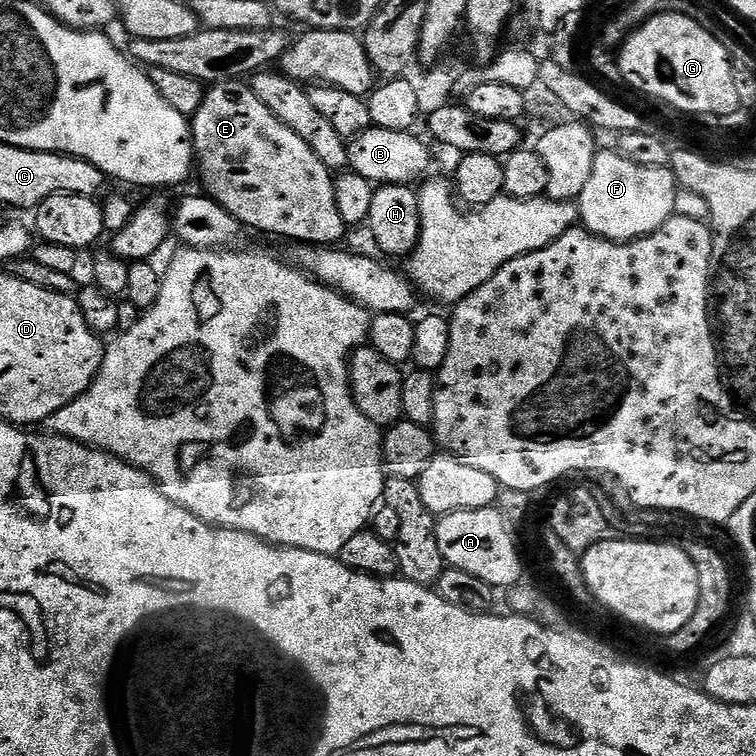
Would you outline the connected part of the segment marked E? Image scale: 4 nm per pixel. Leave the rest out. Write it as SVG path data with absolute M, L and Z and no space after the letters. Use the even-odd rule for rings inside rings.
M239 79L221 80L207 89L202 106L190 118L192 126L192 150L194 164L204 183L203 191L216 200L233 218L247 229L257 228L274 236L286 236L300 240L304 246L336 246L344 236L346 225L338 214L338 202L334 198L334 176L323 162L283 124L270 109L259 100L258 94Z

